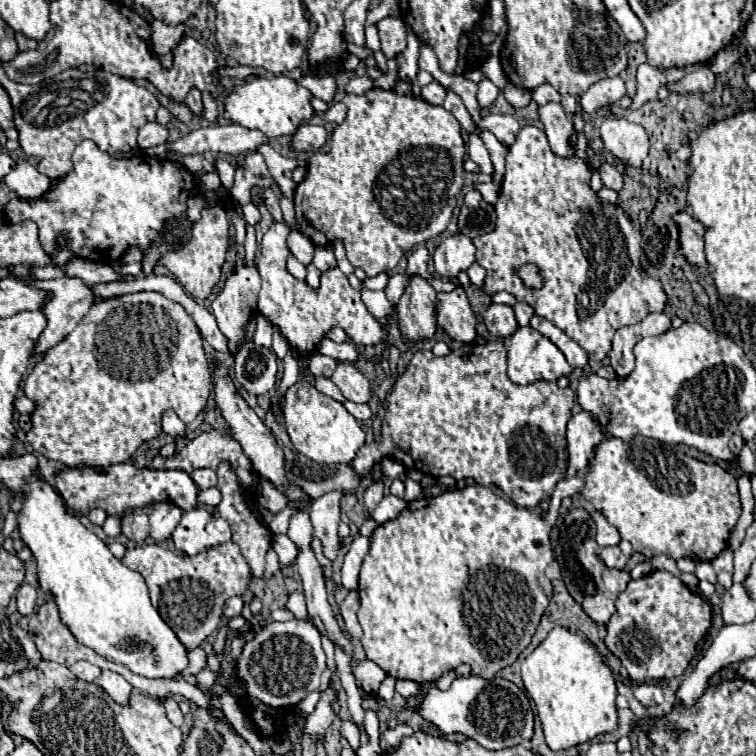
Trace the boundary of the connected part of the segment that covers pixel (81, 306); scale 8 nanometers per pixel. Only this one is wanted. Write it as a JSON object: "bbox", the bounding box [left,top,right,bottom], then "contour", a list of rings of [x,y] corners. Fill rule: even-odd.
{"bbox":[17,275,102,353],"contour":[[[29,275],[17,278],[25,281],[32,287],[40,287],[40,289],[52,291],[50,303],[44,305],[44,315],[46,315],[46,319],[48,319],[48,325],[46,325],[44,333],[40,335],[40,339],[36,341],[34,353],[44,353],[44,351],[48,351],[50,347],[54,347],[56,343],[60,343],[60,339],[64,339],[64,337],[82,321],[82,317],[88,313],[88,309],[90,309],[94,303],[102,301],[102,299],[92,291],[92,287],[86,285],[86,283],[84,283],[82,279],[78,279],[78,277],[68,277],[68,275],[64,275],[64,277],[60,277],[60,279],[50,279],[50,281],[40,281],[40,279]]]}

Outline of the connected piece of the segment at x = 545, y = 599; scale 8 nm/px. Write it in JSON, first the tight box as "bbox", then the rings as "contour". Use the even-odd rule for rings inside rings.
{"bbox":[358,485,554,683],"contour":[[[468,485],[464,489],[452,489],[444,491],[436,497],[422,497],[416,501],[410,501],[408,507],[392,521],[380,525],[370,539],[370,551],[364,557],[362,569],[360,569],[360,611],[358,611],[358,621],[364,629],[362,637],[362,647],[366,651],[366,657],[378,663],[390,677],[394,679],[410,679],[416,683],[434,683],[440,675],[446,671],[456,669],[460,663],[468,663],[472,667],[472,673],[482,677],[482,679],[492,679],[496,677],[498,671],[504,667],[512,665],[518,655],[528,647],[536,625],[540,621],[540,615],[548,607],[552,599],[552,591],[544,589],[540,577],[544,577],[544,569],[554,560],[553,549],[548,537],[548,529],[536,513],[528,509],[520,509],[502,497],[498,497],[492,489],[484,485]]]}

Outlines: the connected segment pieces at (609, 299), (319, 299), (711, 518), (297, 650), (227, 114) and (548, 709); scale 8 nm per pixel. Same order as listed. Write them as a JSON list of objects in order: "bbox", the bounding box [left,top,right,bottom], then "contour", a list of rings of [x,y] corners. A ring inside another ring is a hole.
[{"bbox":[474,125,666,361],"contour":[[[528,125],[520,129],[514,145],[508,147],[506,173],[500,185],[496,203],[496,229],[474,239],[476,263],[486,269],[484,291],[494,295],[496,291],[508,291],[518,301],[534,307],[536,315],[546,317],[572,337],[590,359],[602,361],[610,353],[610,343],[616,329],[634,325],[648,313],[664,311],[666,293],[662,283],[648,277],[640,265],[640,231],[632,225],[630,217],[620,205],[602,205],[596,193],[590,189],[590,169],[580,157],[564,159],[550,151],[546,133],[540,127]],[[526,263],[538,267],[544,285],[540,289],[526,287],[518,277],[518,269]]]},{"bbox":[256,223,394,357],"contour":[[[274,223],[262,237],[260,257],[256,259],[260,277],[262,277],[262,289],[258,293],[256,309],[274,327],[278,327],[282,331],[282,335],[290,343],[290,349],[294,353],[298,353],[298,357],[312,355],[332,327],[344,329],[346,335],[356,345],[372,347],[372,345],[386,341],[388,331],[394,325],[394,319],[388,317],[386,325],[382,325],[374,315],[370,315],[364,301],[360,301],[360,293],[350,287],[346,275],[338,267],[322,273],[318,289],[312,289],[306,281],[298,281],[288,273],[286,257],[290,253],[288,253],[286,237],[288,237],[288,225],[284,225],[284,223]]]},{"bbox":[582,437,742,561],"contour":[[[614,437],[600,443],[582,497],[618,529],[622,539],[632,543],[634,551],[648,559],[656,555],[668,555],[676,561],[680,557],[716,559],[728,547],[730,531],[742,511],[736,477],[726,469],[688,457],[648,437],[636,437],[628,443]]]},{"bbox":[236,621,326,709],"contour":[[[306,621],[270,623],[268,629],[246,641],[238,661],[236,675],[246,685],[246,693],[274,709],[294,709],[312,691],[320,687],[320,677],[326,669],[326,655],[320,643],[320,633]]]},{"bbox":[222,75,314,137],"contour":[[[276,75],[276,77],[254,77],[248,79],[242,85],[236,85],[226,97],[224,97],[224,113],[222,117],[228,121],[234,121],[248,129],[258,129],[266,137],[282,137],[292,135],[296,127],[300,127],[302,121],[308,121],[314,117],[314,109],[310,105],[312,93],[304,87],[300,87],[294,79]]]},{"bbox":[522,627,616,751],"contour":[[[554,627],[548,637],[524,659],[522,681],[536,703],[538,717],[552,751],[590,741],[600,733],[616,729],[616,683],[612,669],[594,643],[566,627]]]}]

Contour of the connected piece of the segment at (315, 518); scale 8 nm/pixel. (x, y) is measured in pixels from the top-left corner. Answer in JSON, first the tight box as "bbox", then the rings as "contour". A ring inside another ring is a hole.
{"bbox":[310,491,340,561],"contour":[[[330,491],[318,499],[312,501],[310,519],[314,525],[314,537],[322,541],[324,555],[334,561],[340,551],[340,539],[338,539],[338,523],[340,523],[340,491]]]}

